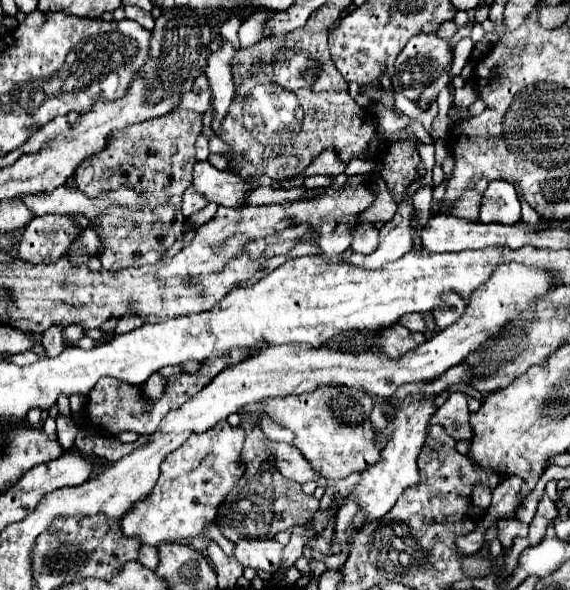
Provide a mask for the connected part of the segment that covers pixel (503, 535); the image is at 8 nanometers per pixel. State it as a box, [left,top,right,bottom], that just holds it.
[497,519,527,549]

